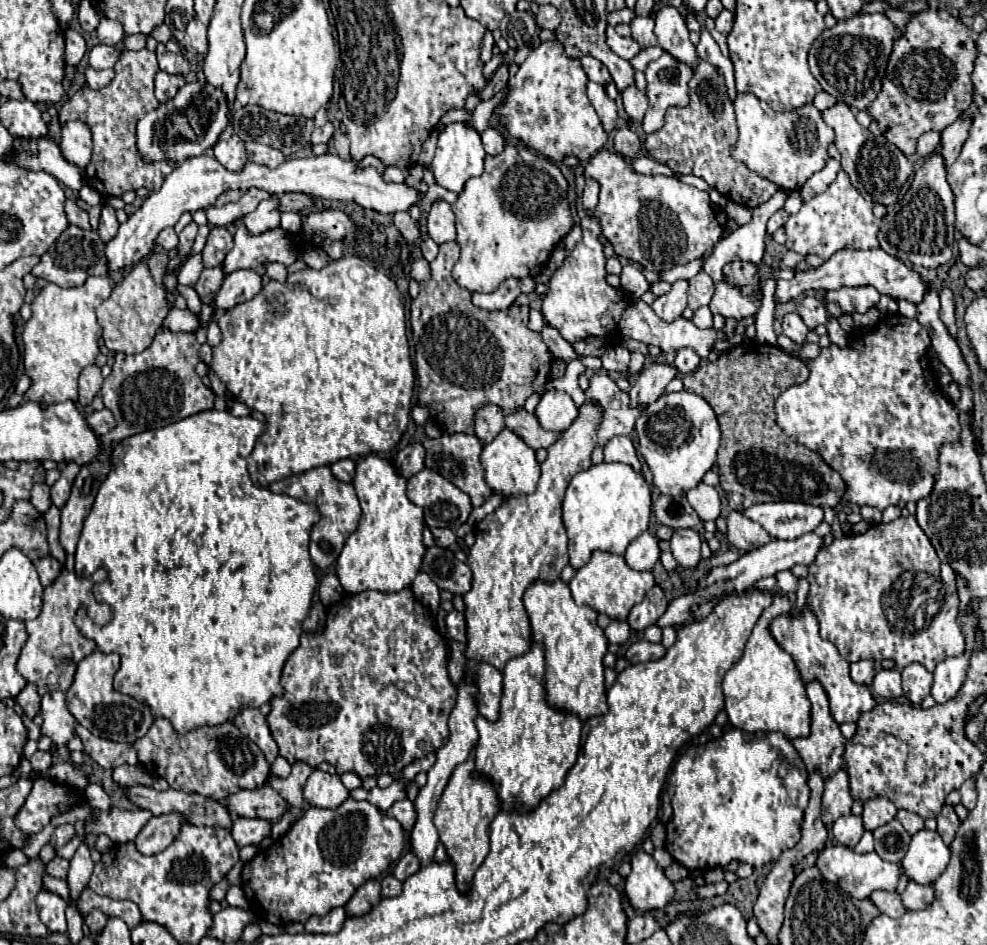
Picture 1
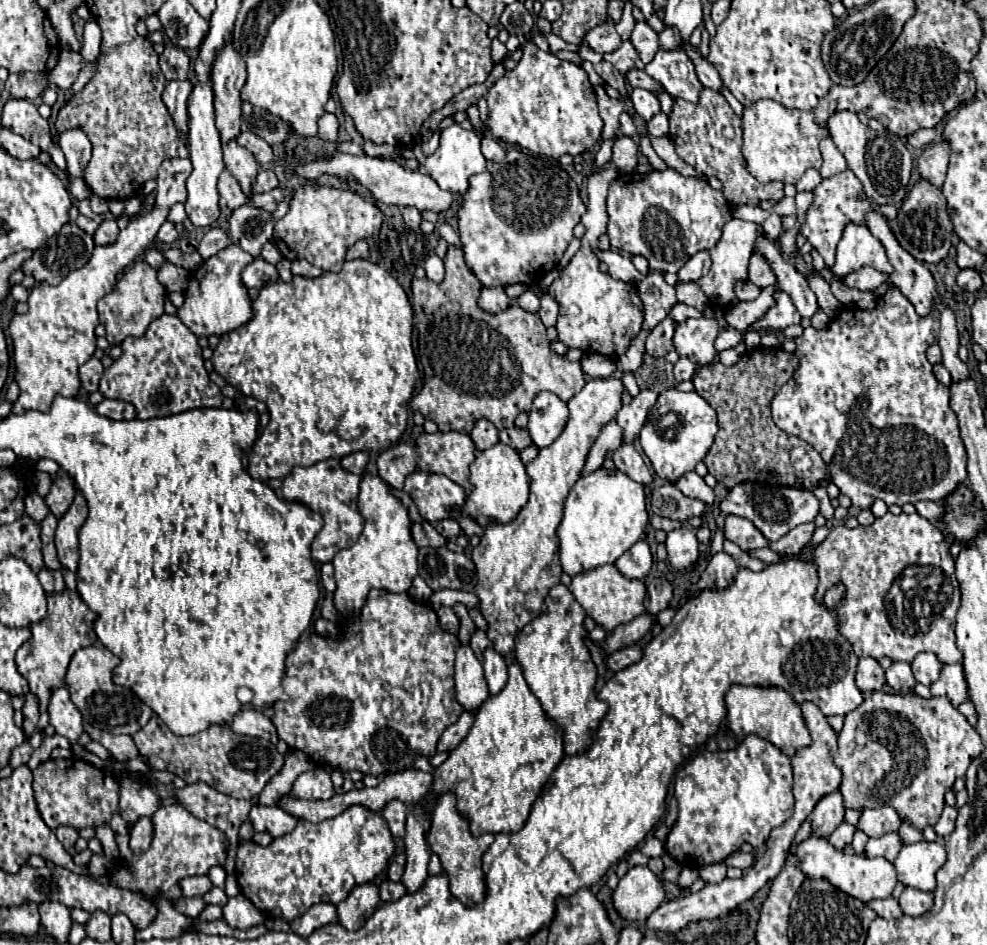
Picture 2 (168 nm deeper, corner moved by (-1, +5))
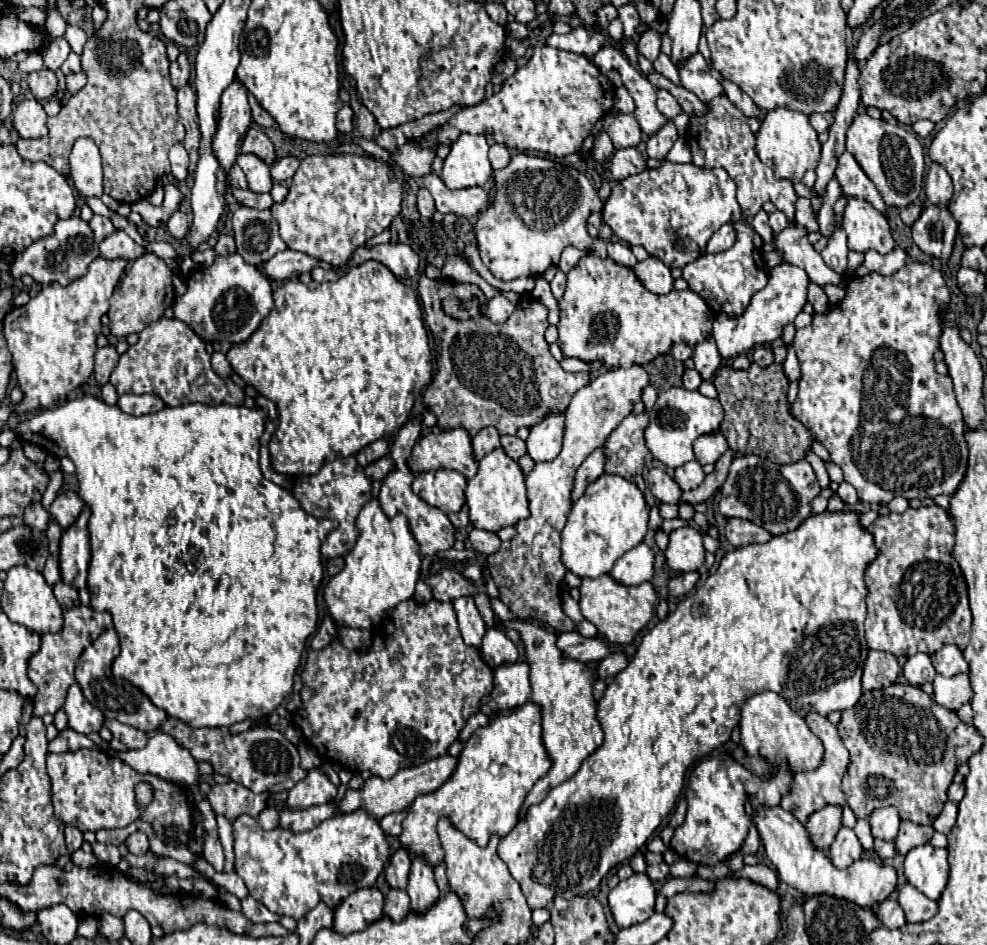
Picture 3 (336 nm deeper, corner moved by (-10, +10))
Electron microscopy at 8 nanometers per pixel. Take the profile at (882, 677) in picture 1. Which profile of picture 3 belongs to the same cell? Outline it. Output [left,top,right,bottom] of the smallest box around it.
[902,653,936,685]

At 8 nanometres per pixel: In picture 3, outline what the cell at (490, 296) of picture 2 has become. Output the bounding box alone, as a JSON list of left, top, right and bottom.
[484,295,514,323]

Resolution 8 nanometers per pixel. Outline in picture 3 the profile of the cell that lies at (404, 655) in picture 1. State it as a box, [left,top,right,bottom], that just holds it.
[294,599,492,779]

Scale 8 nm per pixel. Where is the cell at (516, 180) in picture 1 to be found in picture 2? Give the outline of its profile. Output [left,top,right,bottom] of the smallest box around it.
[457,148,585,288]

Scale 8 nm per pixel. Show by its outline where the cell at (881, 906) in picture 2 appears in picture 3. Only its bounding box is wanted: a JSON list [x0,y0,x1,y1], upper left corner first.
[876,899,906,929]

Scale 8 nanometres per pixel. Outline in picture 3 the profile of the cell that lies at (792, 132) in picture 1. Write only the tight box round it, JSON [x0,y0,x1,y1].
[756,107,820,183]

